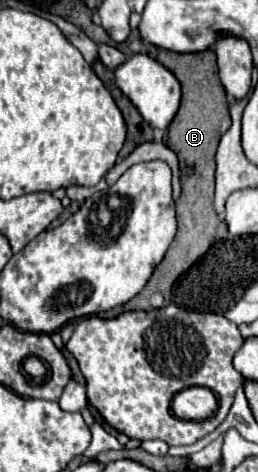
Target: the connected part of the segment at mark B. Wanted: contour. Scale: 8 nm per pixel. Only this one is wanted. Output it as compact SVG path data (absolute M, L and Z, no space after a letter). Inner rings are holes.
M207 48L203 52L191 52L191 54L159 50L157 60L177 76L183 88L181 108L175 114L165 136L167 146L173 148L181 160L183 194L177 202L177 236L175 242L171 242L171 250L167 250L167 258L163 258L163 262L155 268L151 282L147 282L147 286L135 298L131 298L131 302L99 313L100 318L111 318L111 316L115 318L127 310L151 310L151 296L155 292L161 292L167 300L171 296L173 282L179 278L179 274L185 272L189 266L193 266L209 250L211 244L227 236L225 222L219 220L217 212L213 210L215 150L221 134L225 134L231 126L227 94L219 82L215 52L213 48Z

